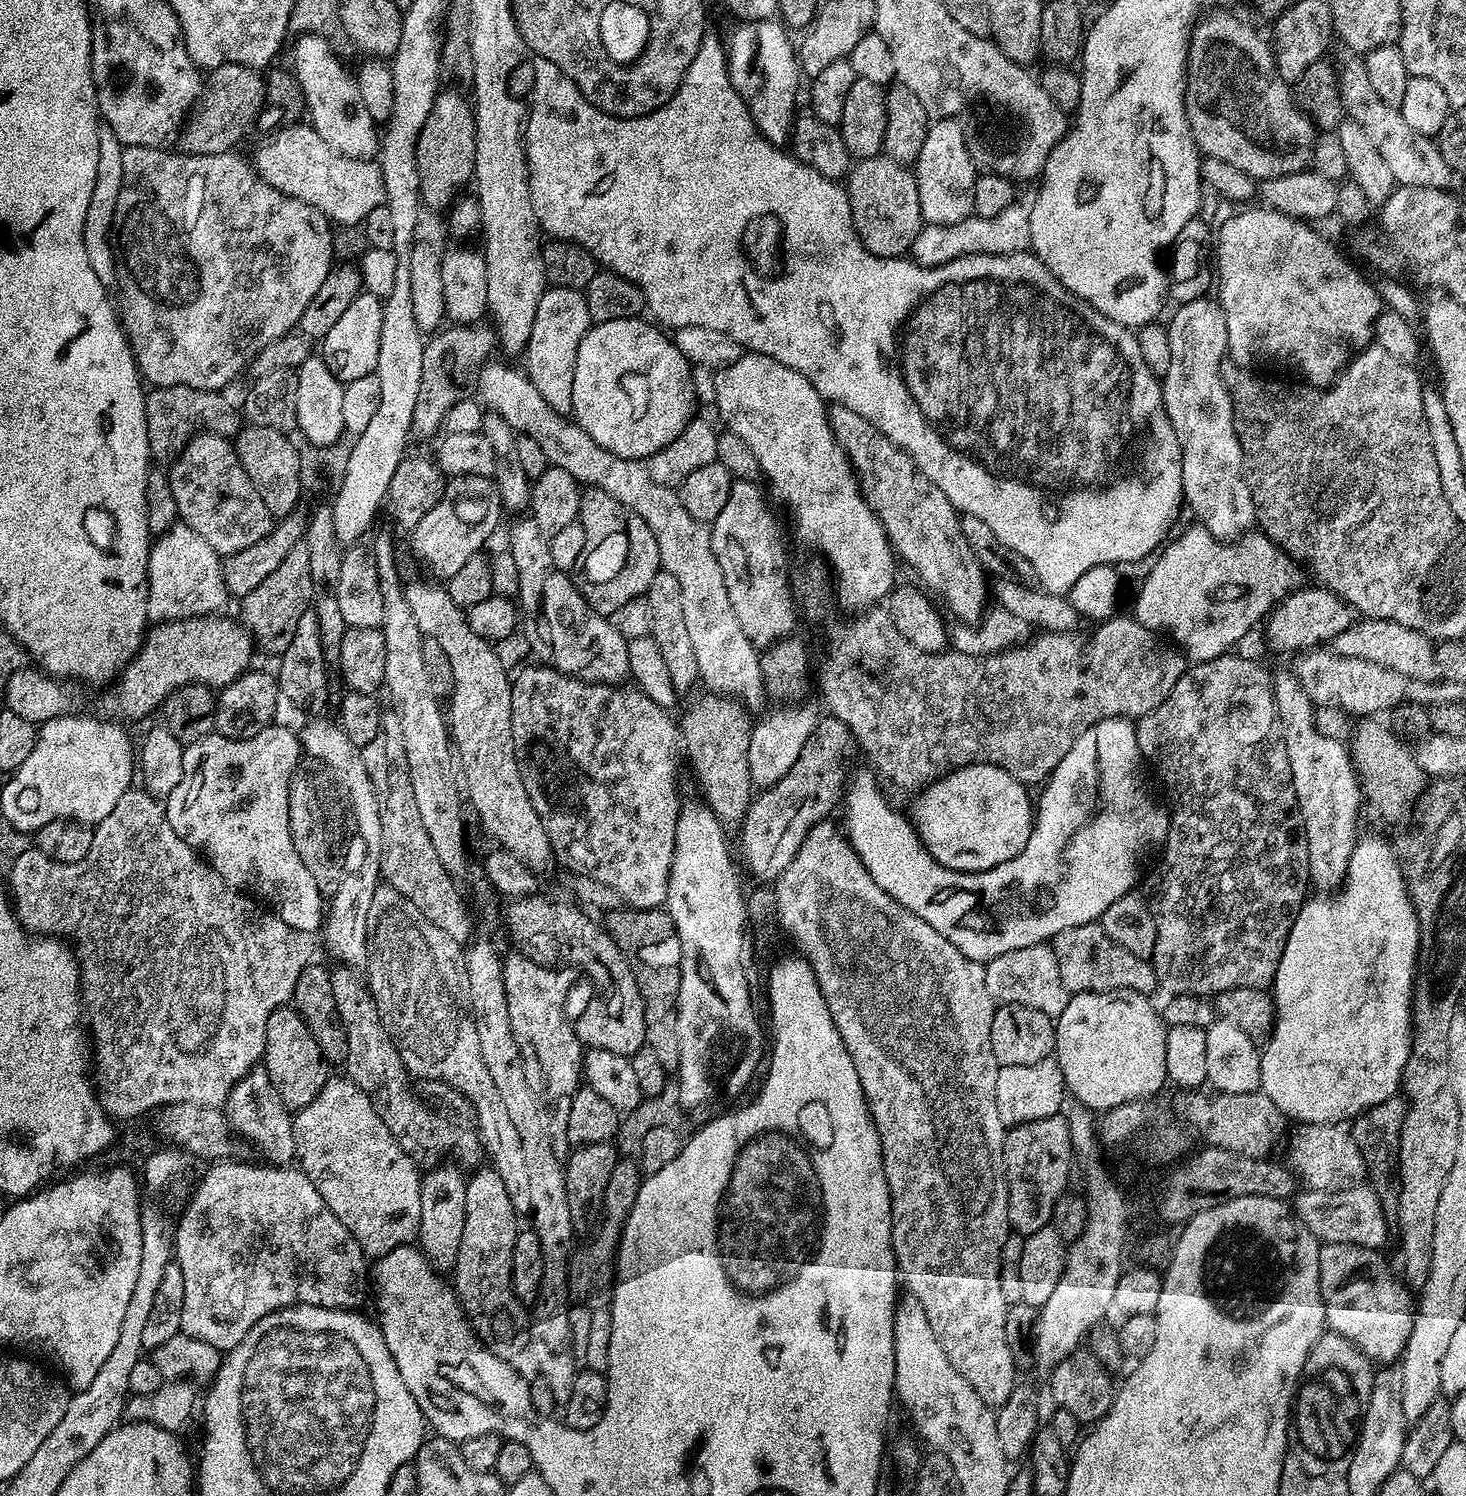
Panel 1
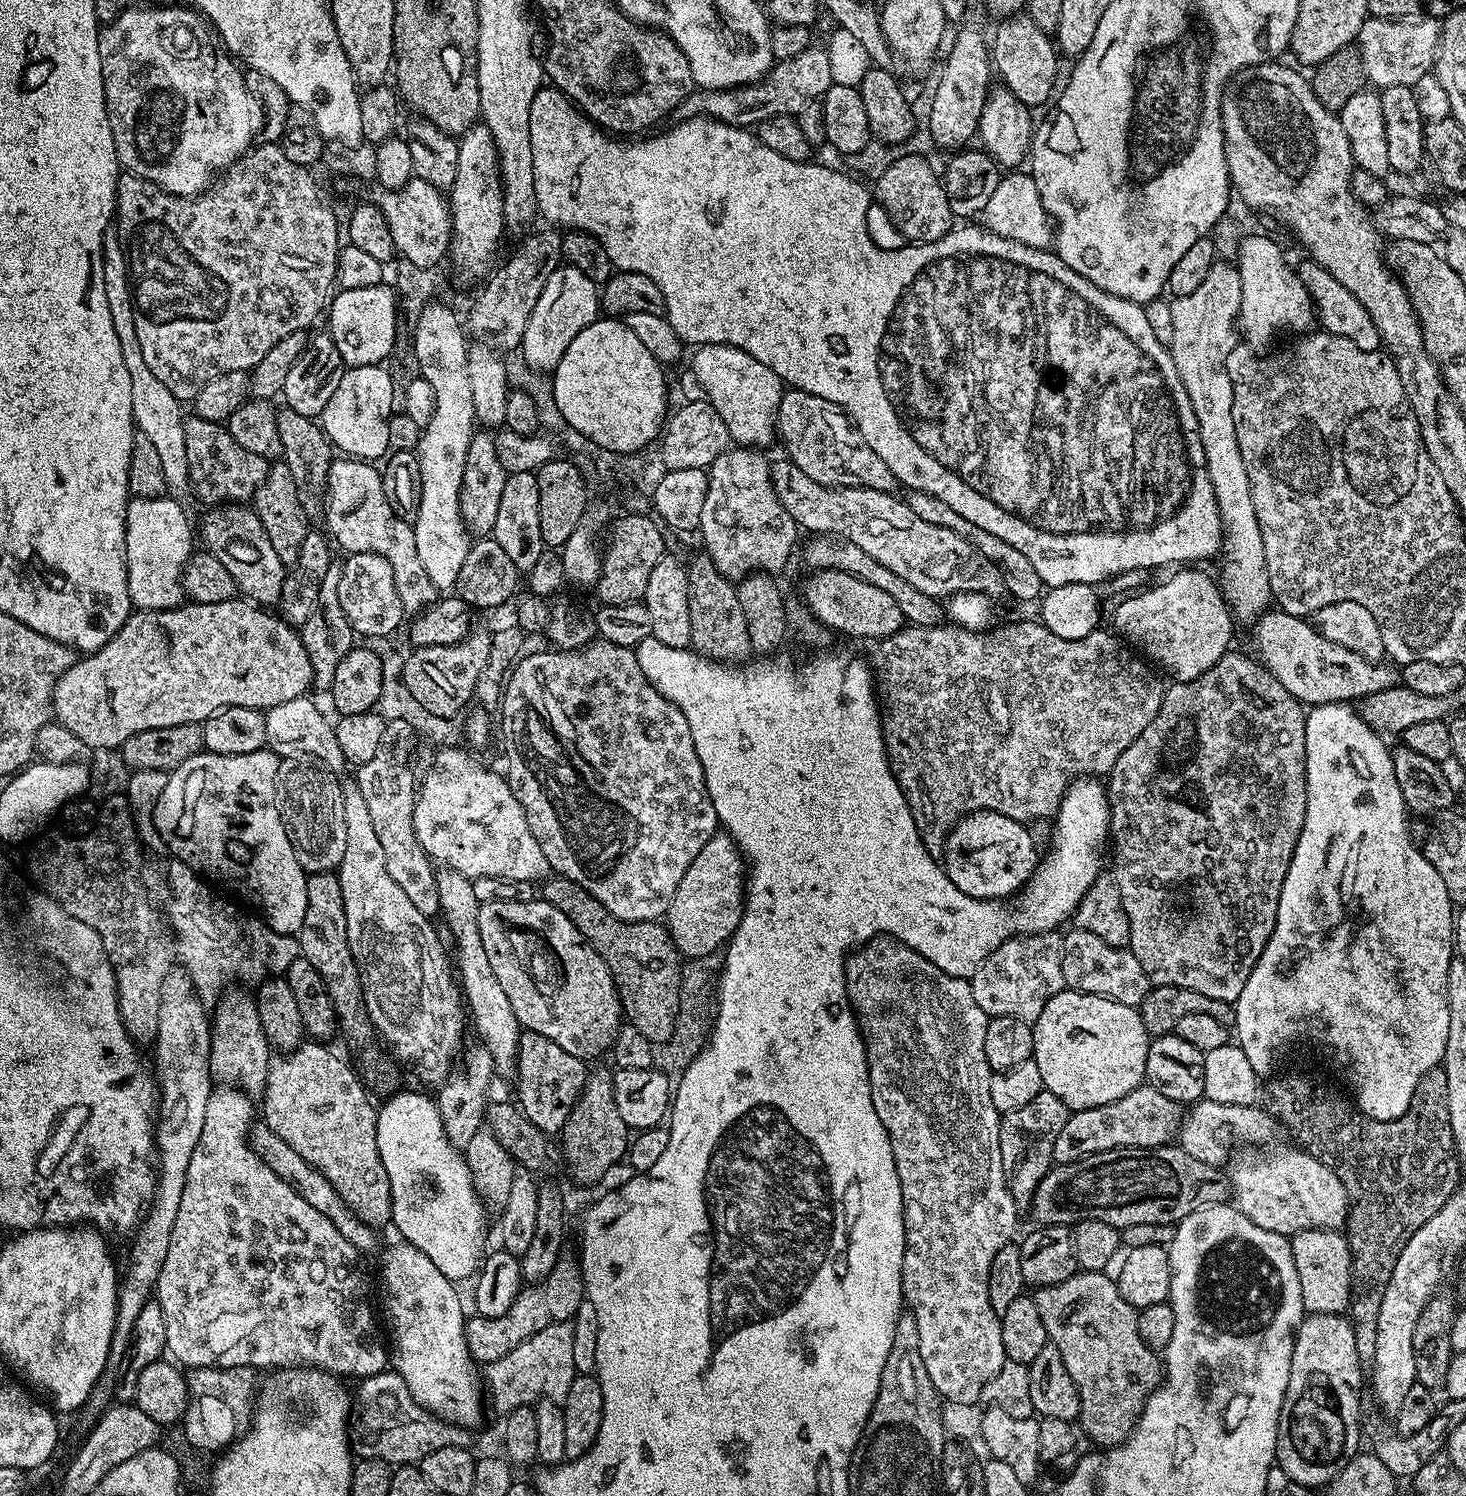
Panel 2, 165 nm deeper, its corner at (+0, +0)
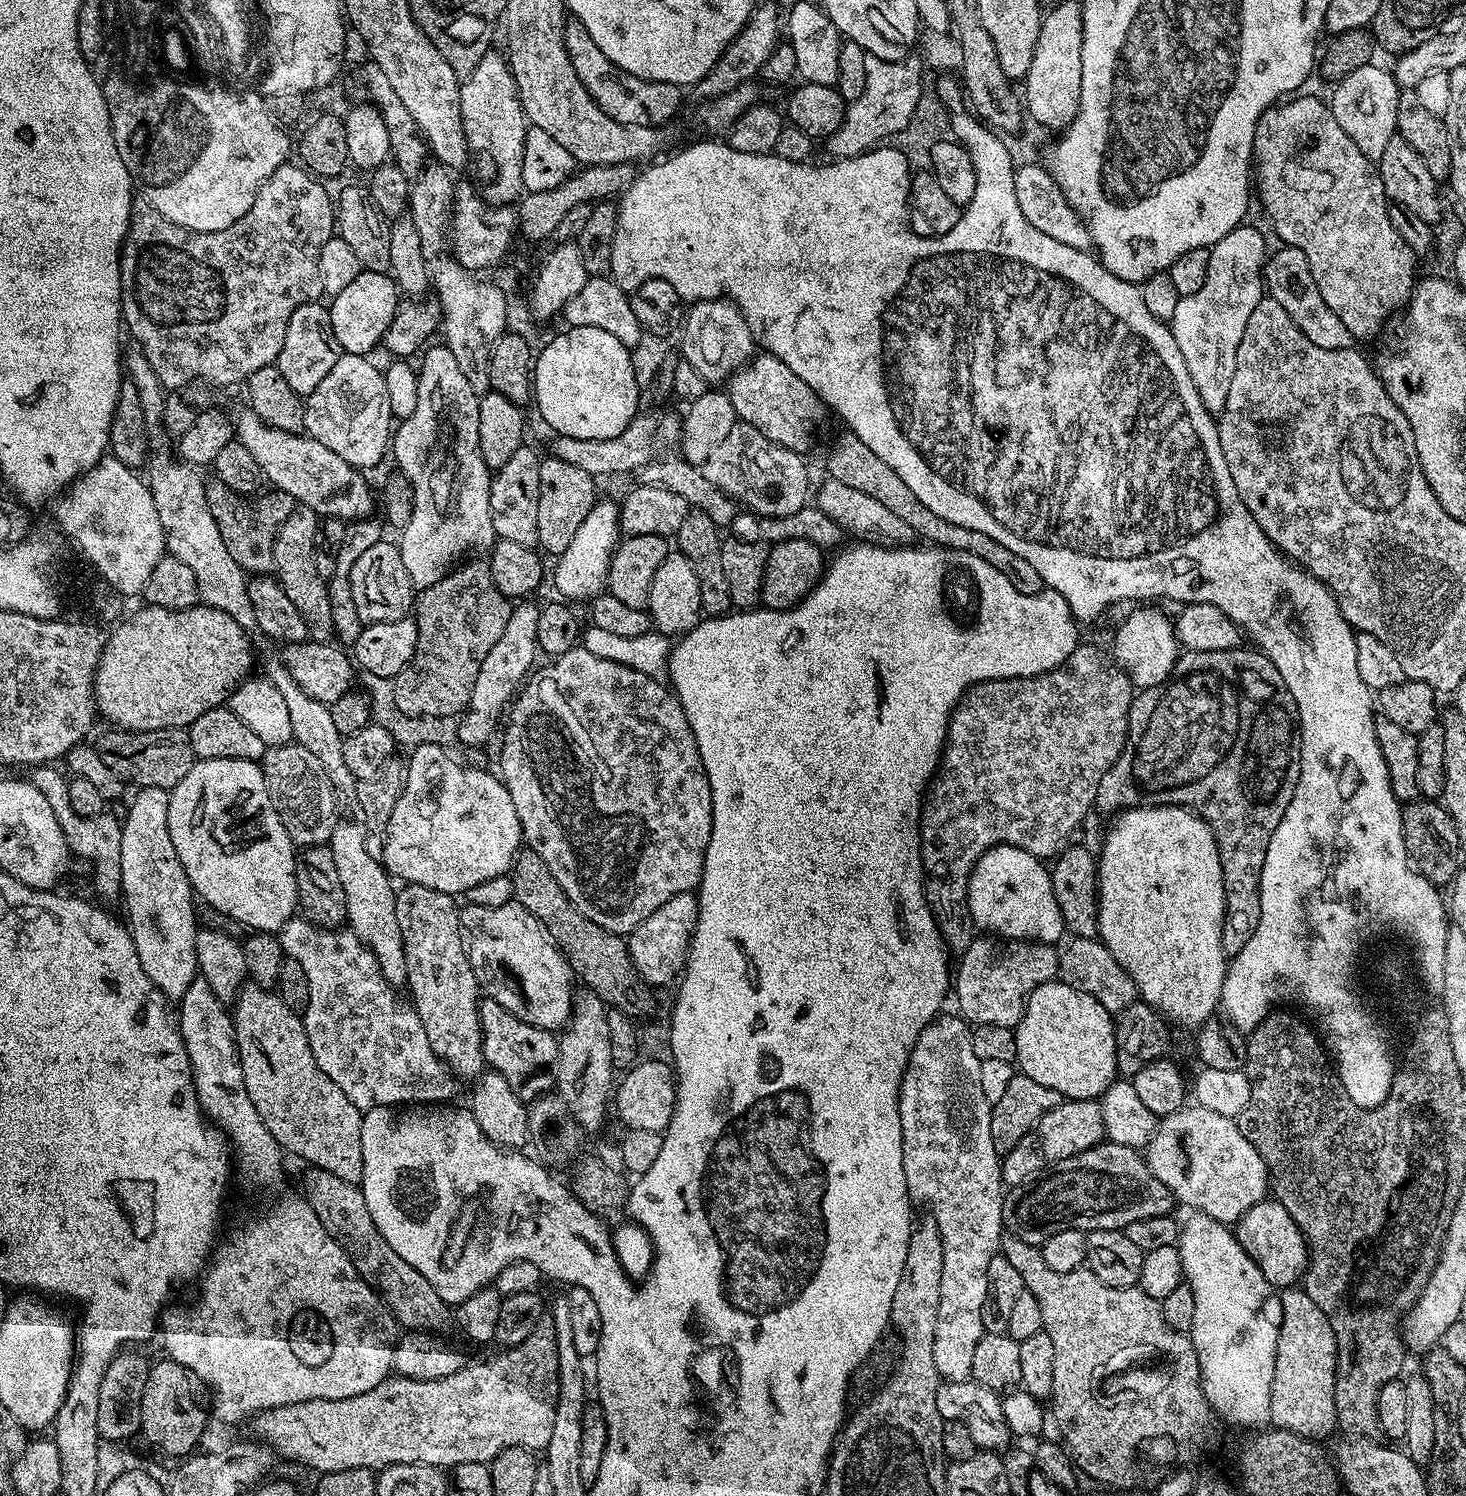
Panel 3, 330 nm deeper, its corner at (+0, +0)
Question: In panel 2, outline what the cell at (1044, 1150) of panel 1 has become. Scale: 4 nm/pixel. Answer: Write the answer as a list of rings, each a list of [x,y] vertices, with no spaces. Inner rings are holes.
[[[1045,1091],[1038,1093],[1031,1102],[1026,1102],[1026,1106],[1003,1113],[1000,1121],[1002,1166],[1017,1209],[1024,1210],[1031,1205],[1034,1190],[1038,1190],[1038,1182],[1042,1182],[1045,1174],[1054,1167],[1054,1142],[1062,1126],[1066,1126],[1069,1115],[1070,1109],[1064,1105],[1062,1098]]]

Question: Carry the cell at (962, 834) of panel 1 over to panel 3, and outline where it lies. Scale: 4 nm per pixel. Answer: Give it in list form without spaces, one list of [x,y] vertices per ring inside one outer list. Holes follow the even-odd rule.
[[[1000,844],[984,852],[968,883],[973,925],[1005,940],[1035,940],[1038,944],[1059,945],[1065,939],[1066,929],[1062,910],[1058,910],[1058,898],[1054,898],[1051,871],[1046,864],[1044,868],[1044,864],[1041,857],[1031,856],[1026,850],[1009,844]]]

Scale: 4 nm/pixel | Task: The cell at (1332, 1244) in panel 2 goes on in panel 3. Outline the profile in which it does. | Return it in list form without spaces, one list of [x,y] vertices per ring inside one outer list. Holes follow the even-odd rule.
[[[1275,1198],[1259,1200],[1239,1220],[1234,1231],[1236,1239],[1256,1259],[1256,1264],[1273,1288],[1283,1290],[1301,1283],[1304,1273],[1308,1270],[1310,1259],[1308,1241],[1294,1222],[1294,1218],[1286,1210],[1286,1206],[1282,1206]]]

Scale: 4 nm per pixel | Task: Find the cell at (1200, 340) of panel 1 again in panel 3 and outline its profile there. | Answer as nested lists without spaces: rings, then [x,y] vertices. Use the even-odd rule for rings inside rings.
[[[1248,227],[1230,230],[1226,238],[1212,245],[1210,267],[1206,270],[1206,282],[1202,282],[1202,290],[1198,290],[1198,294],[1180,297],[1174,318],[1170,321],[1174,342],[1178,342],[1178,350],[1182,350],[1182,362],[1186,362],[1186,370],[1190,370],[1190,382],[1194,382],[1198,398],[1202,398],[1202,406],[1206,406],[1206,410],[1213,414],[1220,413],[1226,406],[1226,398],[1230,395],[1230,381],[1234,378],[1234,366],[1238,362],[1238,346],[1242,342],[1242,334],[1246,334],[1250,310],[1254,310],[1254,306],[1258,306],[1258,302],[1266,295],[1264,236],[1258,229]]]

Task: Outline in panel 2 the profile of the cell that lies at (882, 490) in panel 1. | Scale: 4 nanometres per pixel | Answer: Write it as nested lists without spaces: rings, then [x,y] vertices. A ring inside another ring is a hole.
[[[788,388],[780,399],[776,415],[776,431],[779,443],[784,443],[787,459],[822,486],[831,488],[862,487],[895,493],[898,481],[894,473],[870,450],[855,424],[834,402],[818,398],[818,394],[806,394],[797,388]]]

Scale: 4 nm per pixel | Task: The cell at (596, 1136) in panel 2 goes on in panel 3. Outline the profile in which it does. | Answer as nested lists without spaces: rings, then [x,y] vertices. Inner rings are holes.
[[[587,990],[577,991],[572,1001],[572,1018],[559,1037],[559,1057],[555,1065],[556,1080],[560,1083],[558,1094],[566,1102],[570,1114],[574,1114],[578,1126],[588,1134],[603,1126],[608,1112],[610,1116],[610,1097],[614,1092],[608,1011],[604,1000],[598,998],[598,994]]]

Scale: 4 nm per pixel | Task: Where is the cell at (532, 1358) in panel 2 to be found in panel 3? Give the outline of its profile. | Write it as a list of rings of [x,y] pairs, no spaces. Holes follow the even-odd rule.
[[[541,1319],[533,1328],[533,1332],[524,1342],[512,1347],[505,1347],[498,1351],[497,1356],[484,1360],[481,1364],[469,1363],[462,1370],[458,1370],[449,1376],[443,1376],[437,1380],[415,1380],[410,1376],[389,1375],[374,1390],[366,1390],[366,1394],[354,1394],[354,1398],[342,1398],[341,1400],[311,1400],[310,1402],[298,1402],[272,1408],[268,1412],[259,1413],[255,1417],[257,1441],[271,1447],[277,1457],[293,1460],[296,1464],[305,1464],[313,1468],[316,1474],[325,1472],[337,1472],[338,1470],[350,1470],[351,1468],[370,1468],[379,1470],[391,1464],[434,1464],[438,1468],[451,1470],[458,1464],[466,1462],[478,1462],[488,1464],[498,1454],[502,1454],[504,1448],[510,1446],[522,1446],[533,1450],[547,1449],[550,1442],[550,1434],[554,1434],[554,1410],[558,1406],[558,1346],[556,1345],[556,1327],[551,1319]]]

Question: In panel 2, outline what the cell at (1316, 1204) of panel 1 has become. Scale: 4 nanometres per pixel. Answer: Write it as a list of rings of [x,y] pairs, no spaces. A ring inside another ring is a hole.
[[[1291,1147],[1285,1152],[1248,1156],[1233,1166],[1232,1172],[1230,1171],[1230,1192],[1234,1197],[1235,1207],[1239,1208],[1242,1214],[1246,1214],[1256,1226],[1262,1226],[1264,1230],[1274,1230],[1287,1237],[1311,1228],[1343,1229],[1348,1222],[1350,1203],[1342,1178],[1334,1174],[1330,1166],[1318,1162],[1318,1158],[1314,1158],[1311,1151]]]

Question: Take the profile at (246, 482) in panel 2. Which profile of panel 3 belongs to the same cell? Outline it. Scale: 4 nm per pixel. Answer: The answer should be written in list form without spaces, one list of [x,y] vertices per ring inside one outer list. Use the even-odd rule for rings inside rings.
[[[213,479],[206,487],[206,502],[210,506],[210,514],[214,522],[218,522],[218,530],[226,542],[226,550],[230,550],[230,558],[238,562],[238,566],[248,574],[268,574],[273,571],[272,559],[274,558],[274,536],[276,531],[282,526],[282,522],[298,507],[293,496],[285,492],[269,491],[269,496],[265,494],[257,495],[247,504],[245,497],[241,493],[230,490],[221,480]]]

